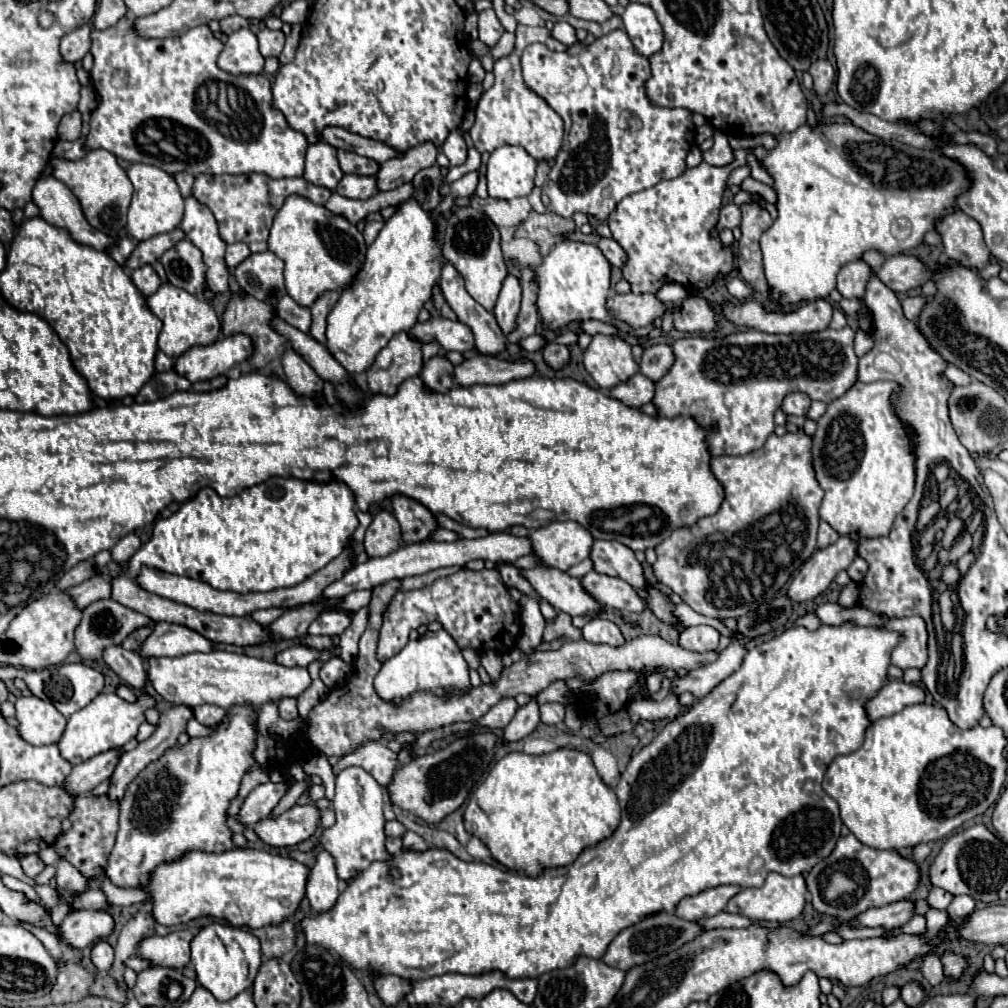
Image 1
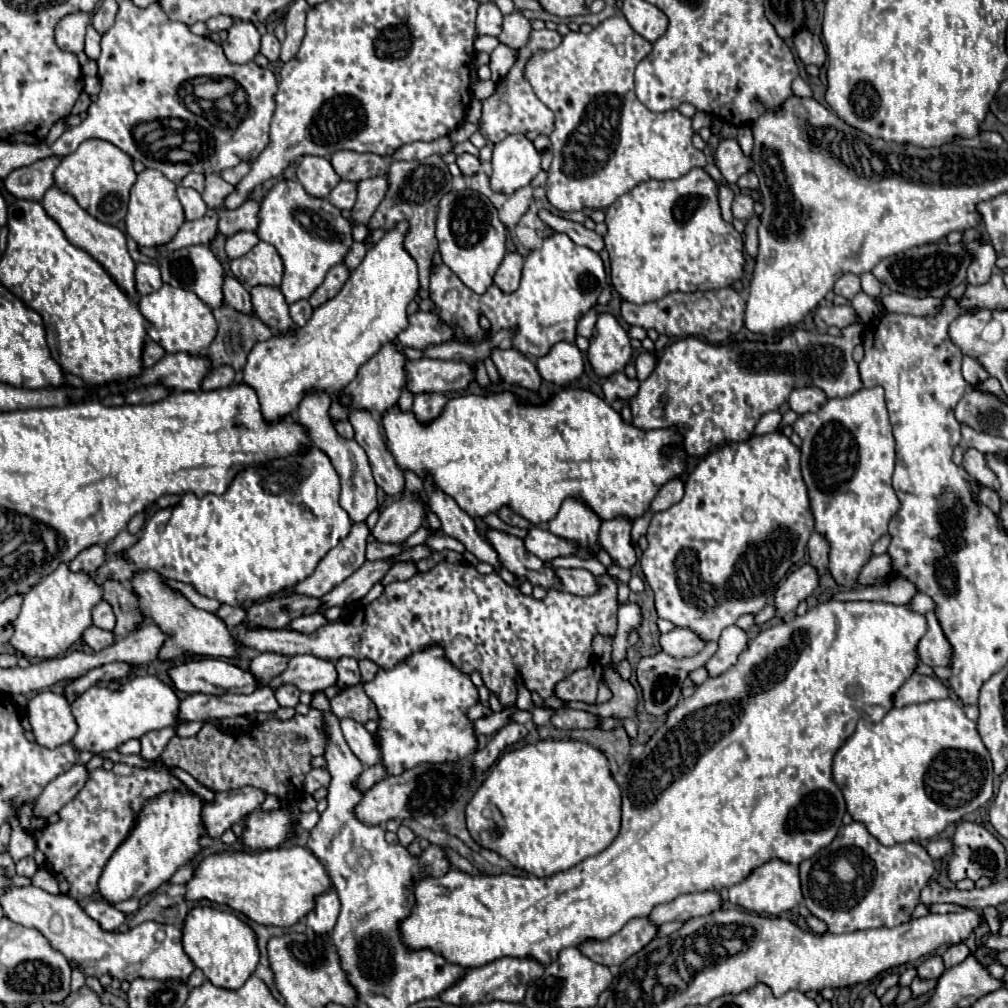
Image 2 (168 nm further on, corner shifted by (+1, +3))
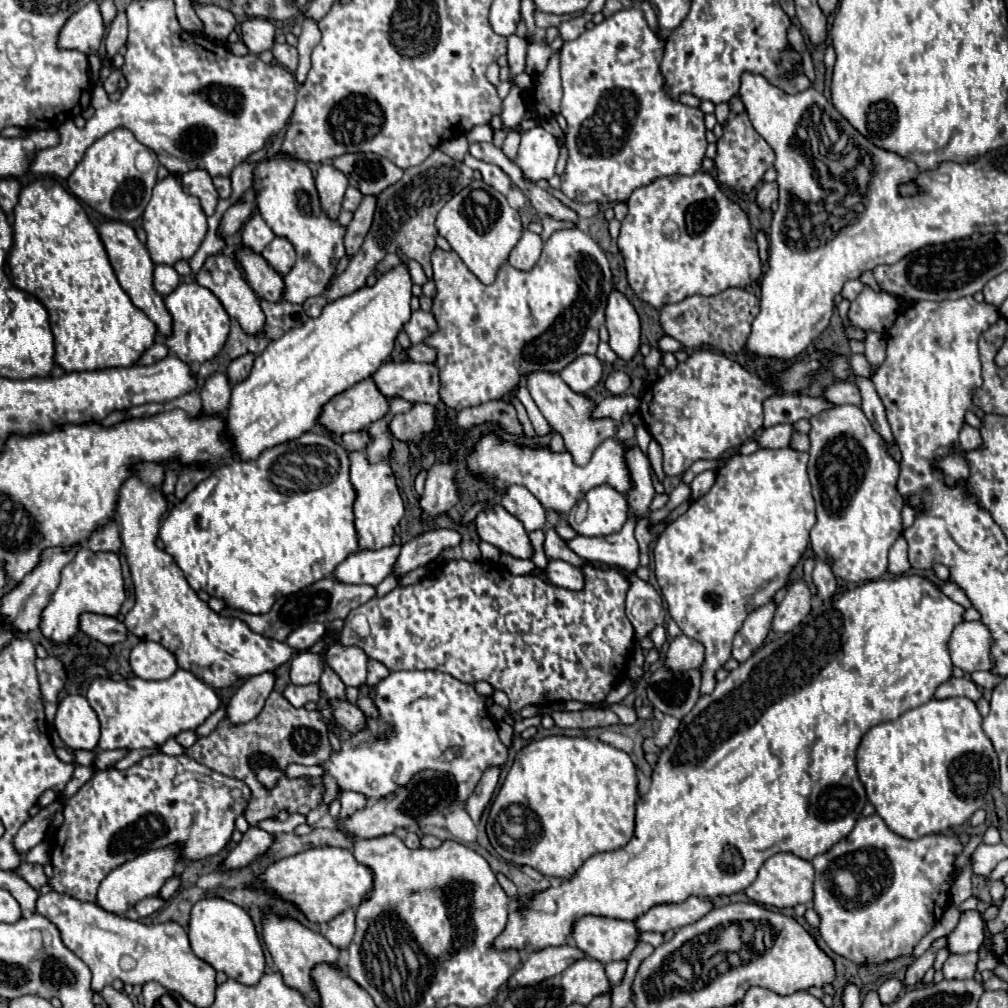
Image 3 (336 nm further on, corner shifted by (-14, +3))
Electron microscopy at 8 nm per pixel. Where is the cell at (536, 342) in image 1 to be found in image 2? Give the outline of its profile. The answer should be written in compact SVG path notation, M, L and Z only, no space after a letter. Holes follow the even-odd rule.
M591 308L591 310L579 320L579 324L577 324L577 334L589 338L591 332L593 332L593 328L595 328L595 320L597 320L597 308Z

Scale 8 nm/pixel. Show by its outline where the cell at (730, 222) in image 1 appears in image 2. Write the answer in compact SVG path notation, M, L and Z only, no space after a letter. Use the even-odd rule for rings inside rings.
M737 194L733 200L733 216L739 220L749 220L753 216L753 198L749 194Z

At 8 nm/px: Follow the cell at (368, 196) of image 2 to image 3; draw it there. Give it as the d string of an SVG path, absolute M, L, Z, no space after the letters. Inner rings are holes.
M364 196L362 204L358 206L358 210L354 212L352 222L348 224L348 232L344 238L346 244L346 252L352 256L360 250L370 226L372 226L372 218L374 218L374 210L376 210L376 196Z

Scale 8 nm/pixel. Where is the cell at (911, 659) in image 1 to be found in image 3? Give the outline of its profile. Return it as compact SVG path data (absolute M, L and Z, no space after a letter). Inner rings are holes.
M960 622L952 630L948 650L954 666L964 670L966 674L976 670L990 670L992 662L988 658L990 652L990 632L980 622Z

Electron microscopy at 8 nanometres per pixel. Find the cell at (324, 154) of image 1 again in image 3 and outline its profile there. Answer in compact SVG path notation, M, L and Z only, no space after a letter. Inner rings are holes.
M322 164L316 172L316 188L324 210L336 218L342 210L342 198L348 188L348 178L332 164Z

